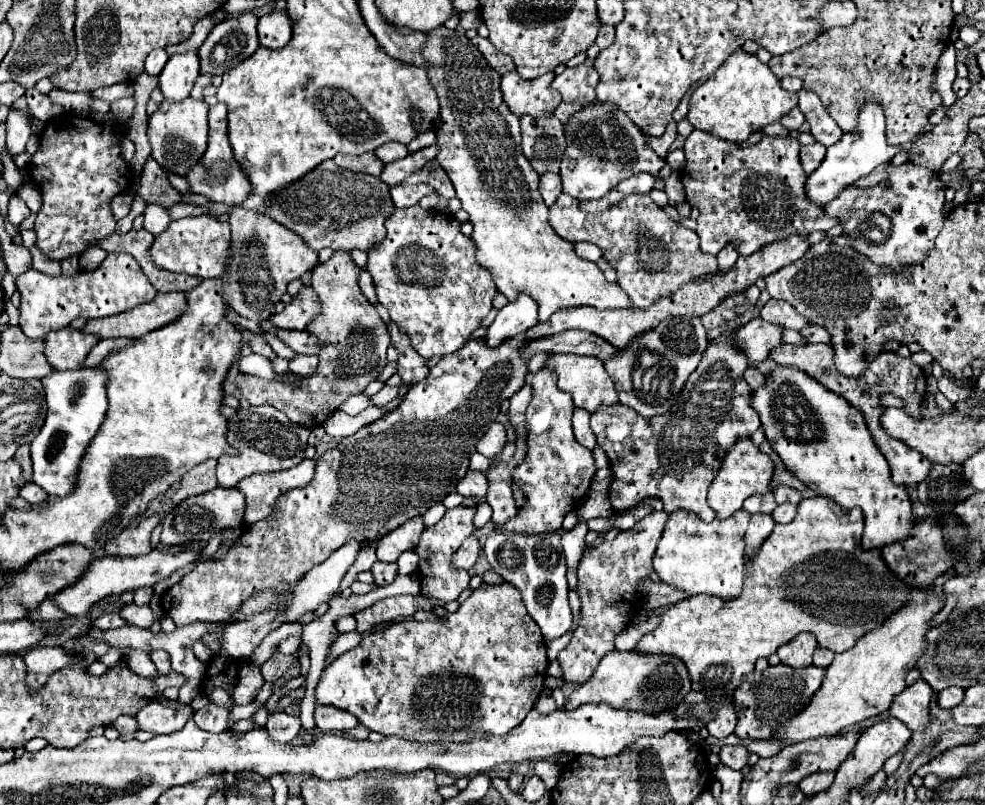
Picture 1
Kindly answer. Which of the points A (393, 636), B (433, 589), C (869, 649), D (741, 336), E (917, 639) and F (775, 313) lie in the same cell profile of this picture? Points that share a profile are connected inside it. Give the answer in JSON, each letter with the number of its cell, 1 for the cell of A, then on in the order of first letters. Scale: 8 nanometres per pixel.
{"A":1,"B":2,"C":3,"D":4,"E":3,"F":5}

